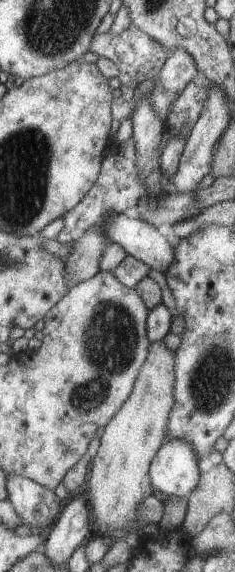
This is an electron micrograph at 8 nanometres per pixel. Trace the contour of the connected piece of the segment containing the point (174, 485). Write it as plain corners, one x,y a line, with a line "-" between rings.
169,439
149,466
153,491
167,497
188,498
200,481
199,459
194,447
182,439

